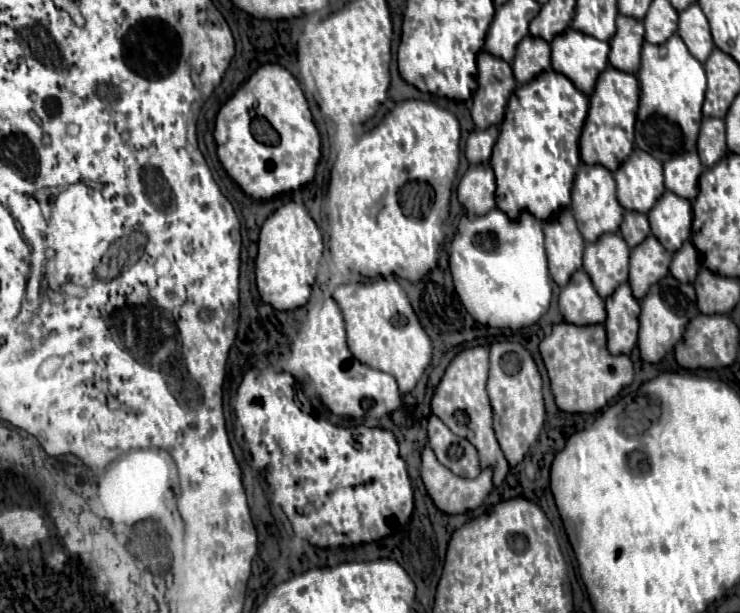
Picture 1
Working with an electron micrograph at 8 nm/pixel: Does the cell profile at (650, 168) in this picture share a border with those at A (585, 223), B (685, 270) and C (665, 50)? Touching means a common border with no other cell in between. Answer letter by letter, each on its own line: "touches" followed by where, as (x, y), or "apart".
A: touches (616, 192)
B: apart
C: touches (648, 153)

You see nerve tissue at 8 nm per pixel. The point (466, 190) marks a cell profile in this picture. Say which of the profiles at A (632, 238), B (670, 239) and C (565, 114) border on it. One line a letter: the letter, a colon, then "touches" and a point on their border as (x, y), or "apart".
A: apart
B: apart
C: touches (494, 183)

